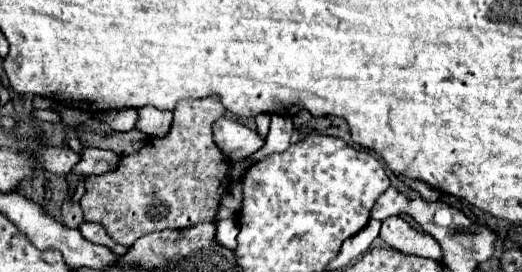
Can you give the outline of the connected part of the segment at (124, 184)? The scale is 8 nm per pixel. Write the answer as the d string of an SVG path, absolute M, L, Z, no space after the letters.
M210 96L200 100L180 100L172 114L174 120L168 136L148 138L148 142L138 152L122 156L120 166L116 170L86 178L86 192L80 200L84 220L102 224L108 236L120 244L132 246L134 240L150 232L160 232L166 228L182 230L204 220L212 222L216 218L220 198L226 190L226 172L230 170L230 160L214 144L212 124L226 114L226 108L220 104L218 96Z

